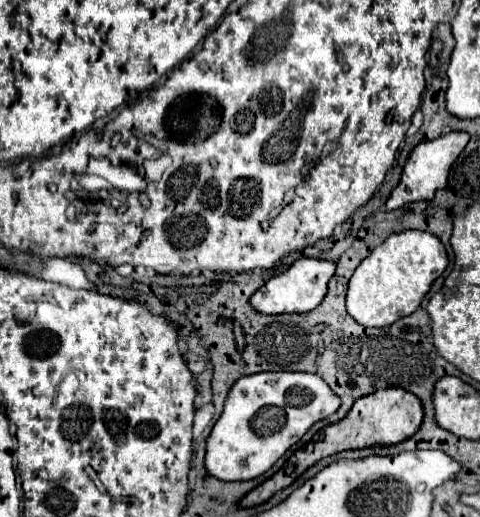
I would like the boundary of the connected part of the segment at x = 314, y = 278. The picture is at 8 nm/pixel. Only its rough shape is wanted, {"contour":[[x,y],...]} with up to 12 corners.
{"contour":[[297,259],[251,297],[265,315],[315,309],[333,261]]}

